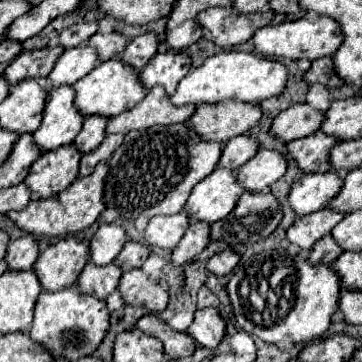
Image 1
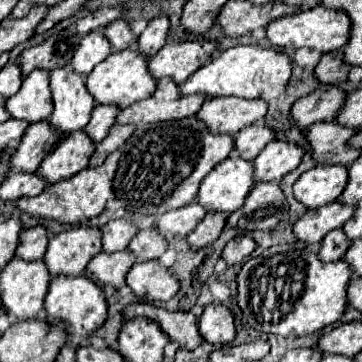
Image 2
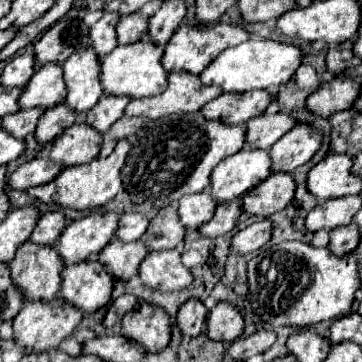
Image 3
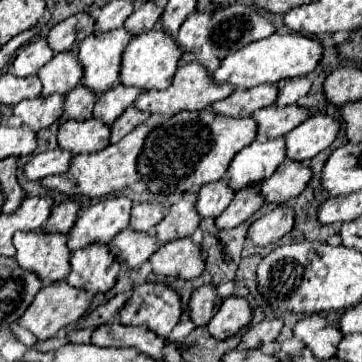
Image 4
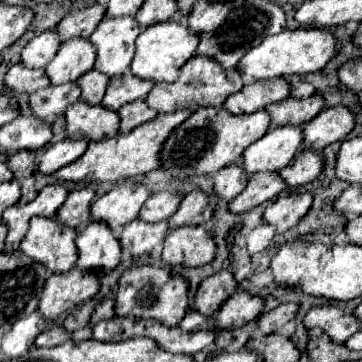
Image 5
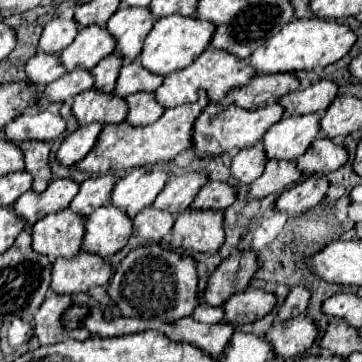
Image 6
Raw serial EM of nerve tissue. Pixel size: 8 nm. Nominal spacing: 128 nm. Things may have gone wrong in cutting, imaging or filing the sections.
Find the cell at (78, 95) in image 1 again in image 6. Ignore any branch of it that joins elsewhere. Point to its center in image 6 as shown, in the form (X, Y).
(176, 41)

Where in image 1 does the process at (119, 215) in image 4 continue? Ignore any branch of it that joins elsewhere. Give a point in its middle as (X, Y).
(60, 265)

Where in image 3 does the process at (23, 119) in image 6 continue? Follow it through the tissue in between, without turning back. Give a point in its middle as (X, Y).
(0, 148)

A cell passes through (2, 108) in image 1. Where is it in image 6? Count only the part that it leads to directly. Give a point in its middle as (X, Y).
(93, 43)

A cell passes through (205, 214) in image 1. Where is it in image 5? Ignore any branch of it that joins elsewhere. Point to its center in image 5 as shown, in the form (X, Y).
(274, 151)

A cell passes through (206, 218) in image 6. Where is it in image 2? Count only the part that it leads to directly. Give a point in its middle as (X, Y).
(150, 282)

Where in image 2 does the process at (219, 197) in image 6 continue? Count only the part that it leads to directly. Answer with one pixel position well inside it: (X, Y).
(148, 245)

